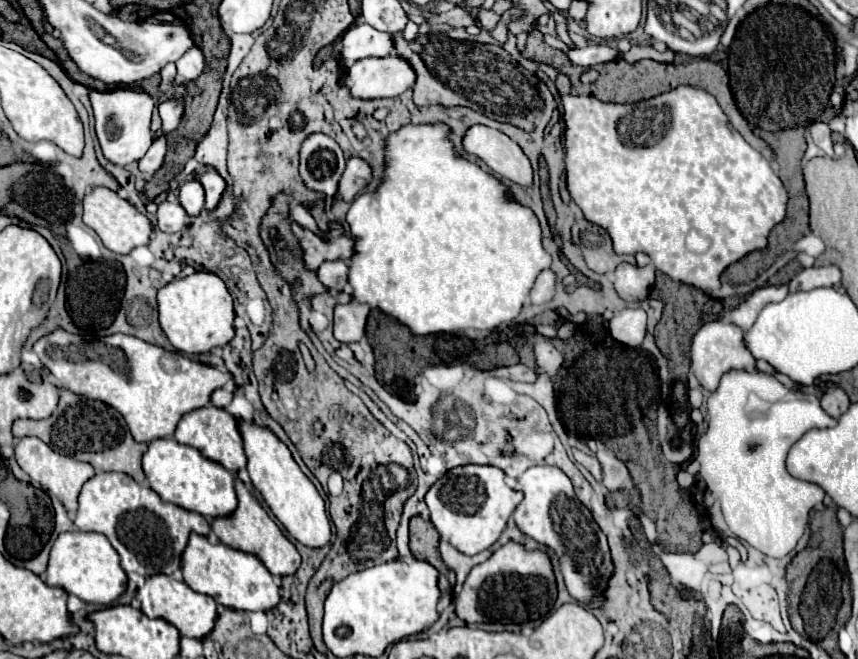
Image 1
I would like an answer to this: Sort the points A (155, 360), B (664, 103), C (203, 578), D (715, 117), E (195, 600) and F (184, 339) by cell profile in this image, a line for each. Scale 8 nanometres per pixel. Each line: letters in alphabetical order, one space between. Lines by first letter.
A
B D
C
E
F

